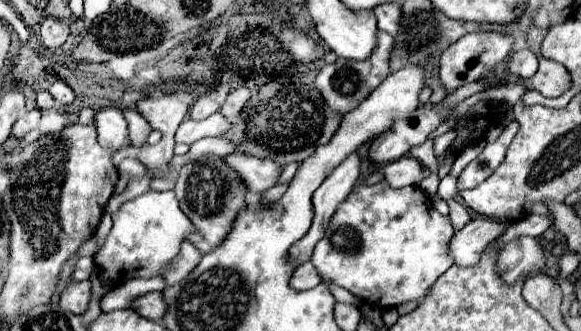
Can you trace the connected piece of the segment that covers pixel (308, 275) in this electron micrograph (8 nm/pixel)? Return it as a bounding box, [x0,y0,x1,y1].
[290,261,322,291]

